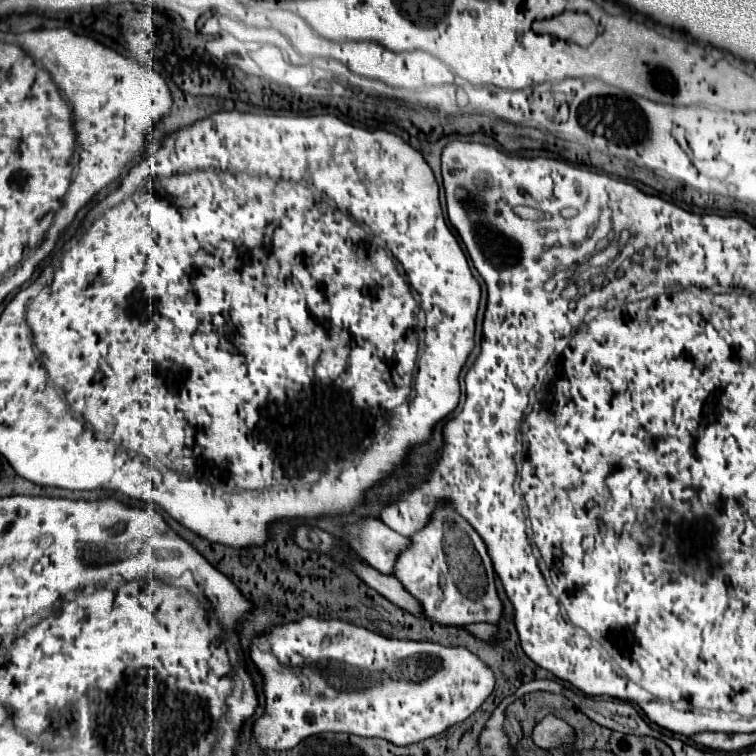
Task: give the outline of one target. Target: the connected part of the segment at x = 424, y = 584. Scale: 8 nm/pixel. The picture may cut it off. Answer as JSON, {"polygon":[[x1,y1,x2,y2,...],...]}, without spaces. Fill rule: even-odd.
{"polygon":[[438,507,436,513,432,515,432,521,410,539,412,539,412,547,400,555,394,577,400,579,404,587,422,603,424,613,430,621,440,623,440,625,470,625,470,623,480,623,480,621,496,625,500,621,502,601,494,585,494,567,486,553,484,541,466,523,466,519,462,519,456,511,448,507]]}

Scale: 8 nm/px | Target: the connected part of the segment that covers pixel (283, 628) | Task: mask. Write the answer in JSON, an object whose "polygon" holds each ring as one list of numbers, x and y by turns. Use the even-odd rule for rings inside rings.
{"polygon":[[304,617,296,623,288,623,288,625,280,625,280,627,272,627,270,633,260,635,258,639,254,639,252,643,252,651,250,651,252,661,256,663,256,667,262,671,266,687,266,713,254,723,254,739,258,743,260,749,292,749,294,745,298,745,302,739,316,735,316,733,324,733,324,731,332,731,332,733,354,733,360,737,380,737,386,739,398,747,406,747,412,743,420,743,428,737,440,735,442,731,446,731,448,727,452,727,454,723,462,723,464,719,468,719,482,703,484,699,492,693,494,689,494,675,488,669,488,665,484,661,480,661,476,655,472,655,468,649,464,647,444,647,440,643,430,643,430,641,400,641,400,639,388,639,382,637,374,631,368,631,364,627,356,627,352,623,346,621,338,621,338,619,312,619,312,617],[360,669,366,669,370,681,368,685,360,685]]}

